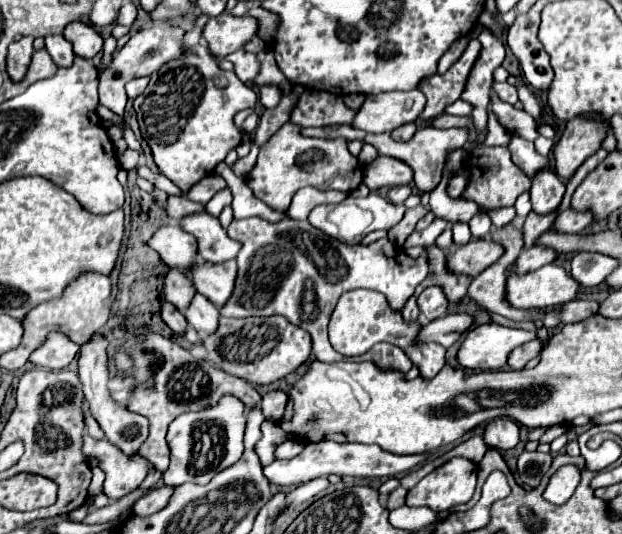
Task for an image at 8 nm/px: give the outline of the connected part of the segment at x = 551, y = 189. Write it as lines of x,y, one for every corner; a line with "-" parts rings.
540,172
536,180
532,180
532,210
538,214
552,214
558,210
564,198
564,182
554,172

